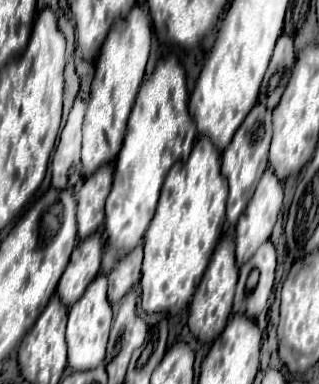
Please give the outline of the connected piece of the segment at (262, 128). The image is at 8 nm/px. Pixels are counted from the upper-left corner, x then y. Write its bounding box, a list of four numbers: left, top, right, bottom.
[221,102,271,232]

